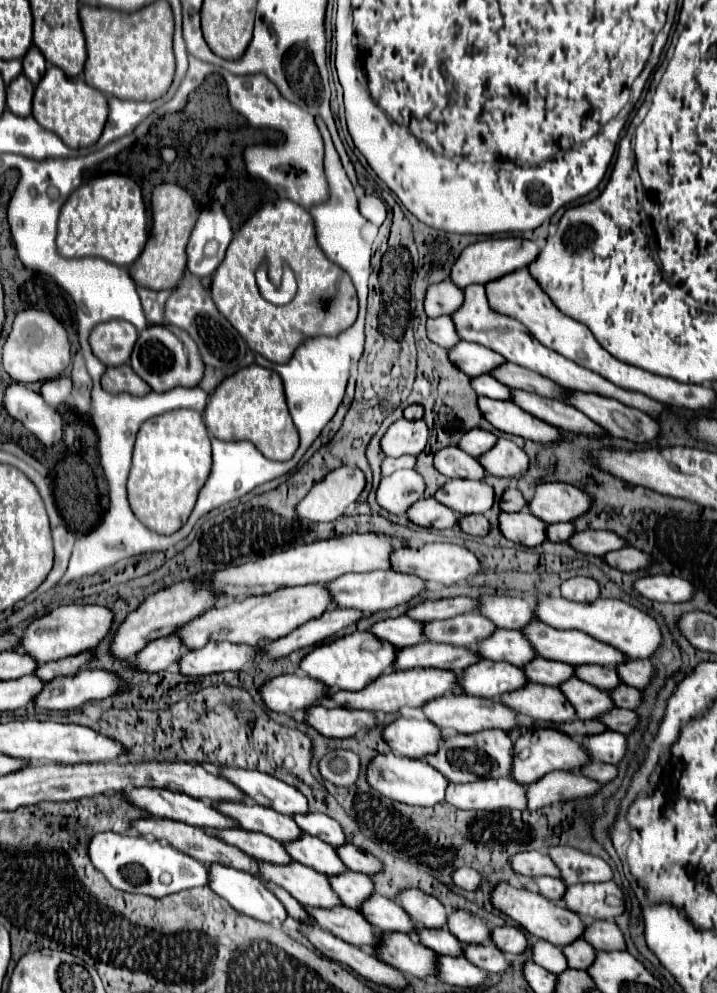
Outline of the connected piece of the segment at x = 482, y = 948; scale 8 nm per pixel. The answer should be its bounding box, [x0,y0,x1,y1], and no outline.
[464,944,510,974]

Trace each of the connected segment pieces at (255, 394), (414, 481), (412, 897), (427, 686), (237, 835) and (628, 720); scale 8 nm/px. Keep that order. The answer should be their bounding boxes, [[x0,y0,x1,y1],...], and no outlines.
[[204,366,298,462],[376,470,426,514],[396,888,448,928],[332,668,462,714],[206,828,292,866],[598,708,638,734]]

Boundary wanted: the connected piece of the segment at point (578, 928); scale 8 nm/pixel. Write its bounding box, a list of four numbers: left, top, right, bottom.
[492,884,586,946]

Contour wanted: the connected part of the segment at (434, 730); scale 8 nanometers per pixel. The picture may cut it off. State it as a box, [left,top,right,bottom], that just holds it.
[382,716,442,760]

